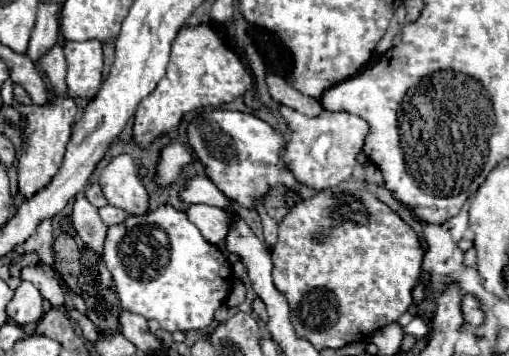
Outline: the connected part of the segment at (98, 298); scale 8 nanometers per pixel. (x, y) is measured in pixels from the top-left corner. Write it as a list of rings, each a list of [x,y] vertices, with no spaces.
[[[81,245],[81,275],[79,275],[79,297],[87,305],[87,317],[93,321],[93,325],[103,335],[117,333],[121,329],[119,325],[119,297],[115,291],[115,281],[111,279],[111,273],[107,271],[103,257],[85,245]]]

